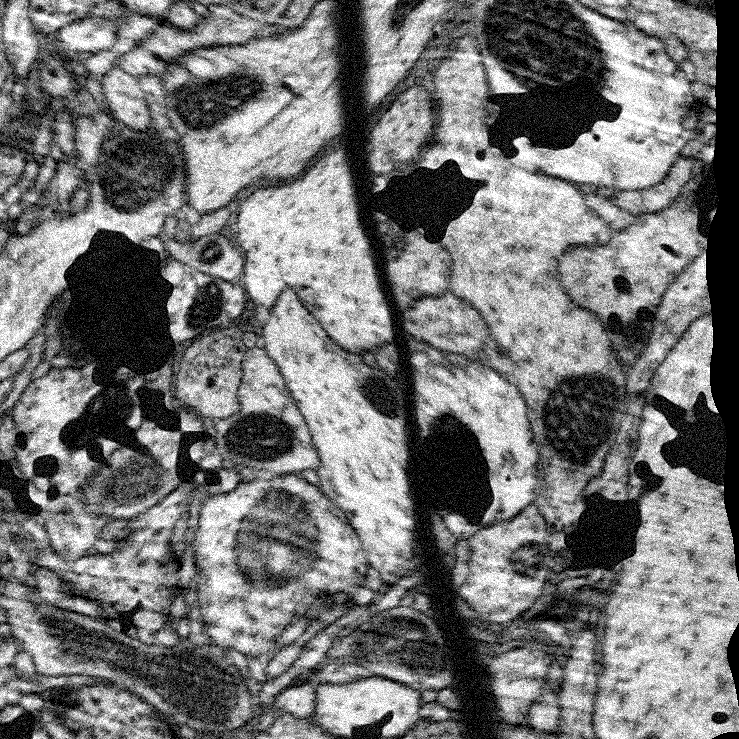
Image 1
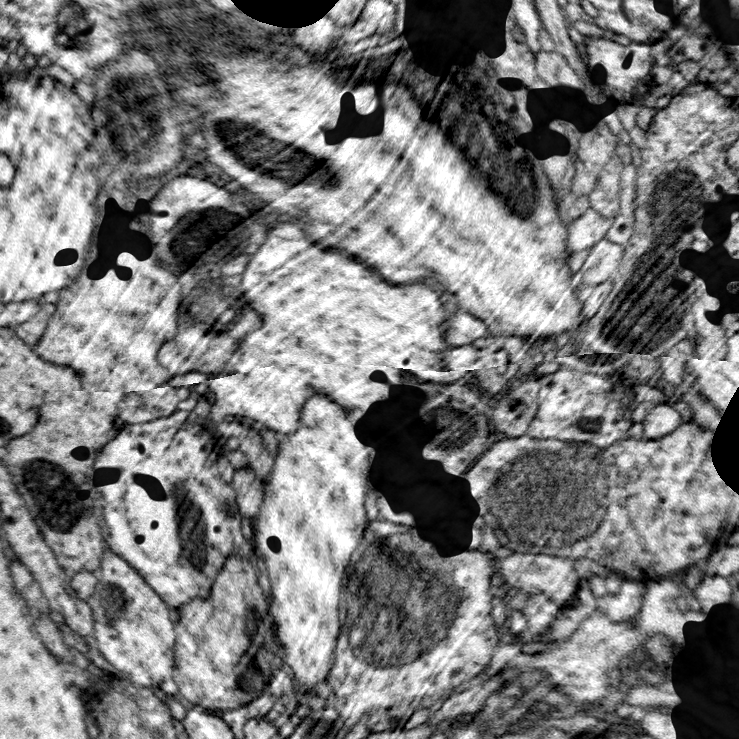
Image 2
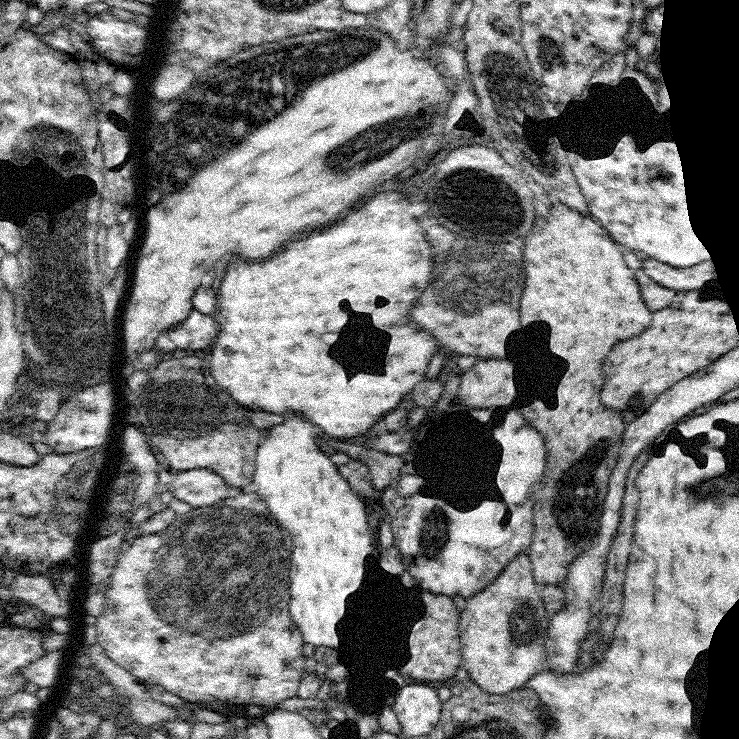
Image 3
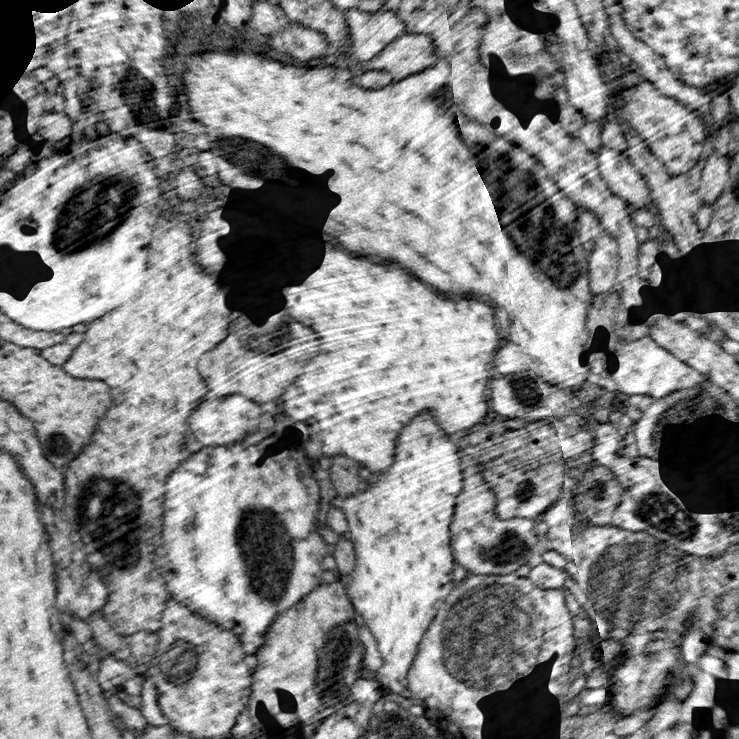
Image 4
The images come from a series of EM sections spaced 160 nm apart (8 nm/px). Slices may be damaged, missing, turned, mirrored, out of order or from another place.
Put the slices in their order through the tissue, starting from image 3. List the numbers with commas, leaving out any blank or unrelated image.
3, 2, 4, 1

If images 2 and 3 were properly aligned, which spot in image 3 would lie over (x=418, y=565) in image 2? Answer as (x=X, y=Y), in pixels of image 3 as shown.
(x=208, y=543)

